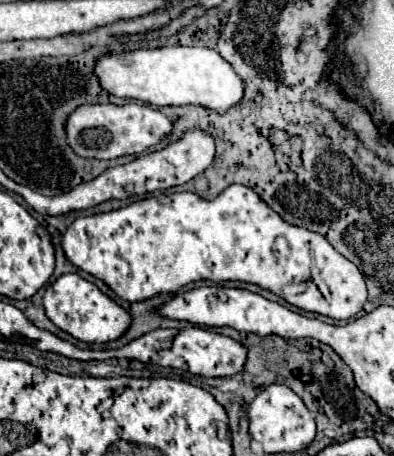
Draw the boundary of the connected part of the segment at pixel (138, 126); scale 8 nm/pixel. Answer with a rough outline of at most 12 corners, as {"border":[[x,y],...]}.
{"border":[[150,106],[76,108],[68,144],[84,158],[156,146],[172,122]]}

